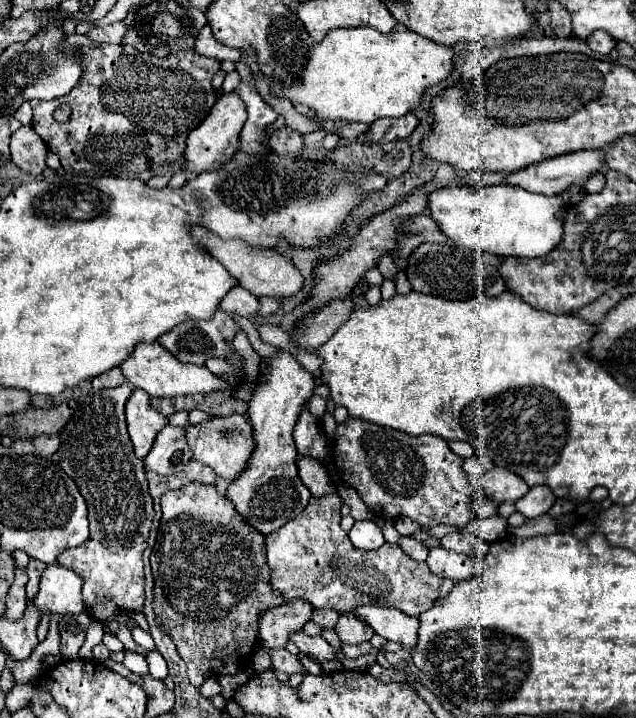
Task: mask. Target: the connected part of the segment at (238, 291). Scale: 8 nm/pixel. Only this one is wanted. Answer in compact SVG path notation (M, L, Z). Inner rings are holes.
M235 285L233 289L229 289L229 293L221 299L219 307L229 313L229 315L239 315L249 319L251 315L255 315L259 311L259 301L253 293L249 293L247 289L243 289L241 285Z

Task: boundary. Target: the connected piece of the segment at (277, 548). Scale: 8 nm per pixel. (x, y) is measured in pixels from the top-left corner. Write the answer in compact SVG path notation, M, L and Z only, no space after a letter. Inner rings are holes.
M339 495L313 497L305 513L291 519L265 539L267 565L271 569L271 587L283 595L283 601L303 599L315 609L349 611L357 605L385 605L417 617L453 589L451 579L433 575L427 563L405 555L401 547L385 543L379 549L357 549L341 529Z

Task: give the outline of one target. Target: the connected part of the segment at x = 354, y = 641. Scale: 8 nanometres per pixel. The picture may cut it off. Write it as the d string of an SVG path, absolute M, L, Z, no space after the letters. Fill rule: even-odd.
M349 615L339 617L335 631L337 631L343 645L359 645L359 643L365 643L373 637L371 627L367 627L365 623L359 623L359 619L351 619Z

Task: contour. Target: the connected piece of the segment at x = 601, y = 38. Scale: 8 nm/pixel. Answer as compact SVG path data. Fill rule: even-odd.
M595 31L595 33L591 33L591 35L587 37L587 45L589 45L593 51L597 51L597 53L607 55L607 53L615 47L615 39L609 37L605 31Z

